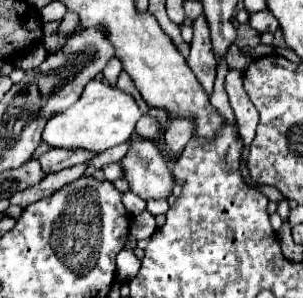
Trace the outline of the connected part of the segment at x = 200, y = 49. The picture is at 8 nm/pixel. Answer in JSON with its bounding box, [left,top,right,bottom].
[189,18,215,94]

